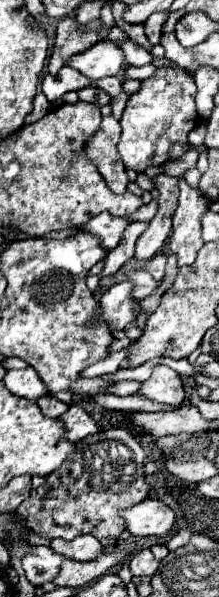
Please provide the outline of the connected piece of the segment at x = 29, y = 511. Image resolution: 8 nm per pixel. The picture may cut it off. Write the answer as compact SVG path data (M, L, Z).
M110 428L86 436L74 454L40 488L34 488L16 512L26 518L30 530L48 540L72 540L82 534L118 536L124 530L120 512L142 502L150 490L144 478L144 448L126 428Z

